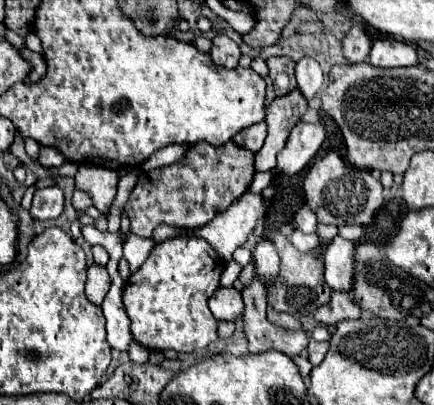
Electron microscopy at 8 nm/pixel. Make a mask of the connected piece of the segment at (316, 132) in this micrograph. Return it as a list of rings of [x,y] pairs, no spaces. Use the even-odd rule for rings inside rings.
[[[296,123],[286,147],[278,153],[278,169],[286,175],[298,175],[324,143],[324,127],[314,123]]]

